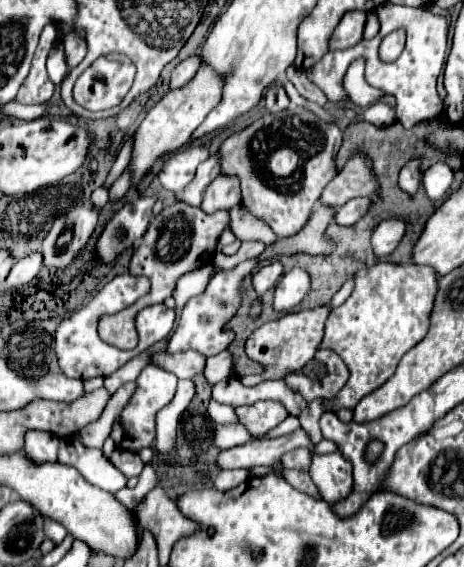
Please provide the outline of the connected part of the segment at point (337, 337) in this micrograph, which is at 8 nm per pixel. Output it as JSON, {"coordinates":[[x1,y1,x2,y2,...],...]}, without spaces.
{"coordinates":[[376,263,368,269,364,277,356,279,356,287,352,295,330,313,330,319,326,321,326,335,320,343,320,347,328,347,332,351,338,351,342,361,346,363,350,371,350,379,332,401,324,401,326,411,338,411,342,407,354,409,356,403,378,389,388,377,394,375,398,361,402,355,412,349,418,341,424,339,430,327,430,313,434,309,434,299,438,293,438,273,434,267,416,267,416,263]]}

